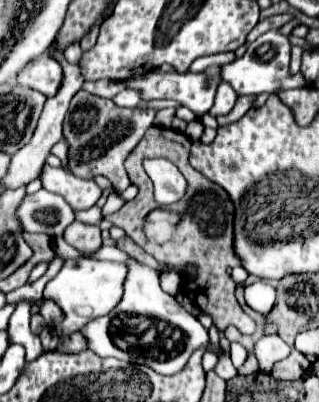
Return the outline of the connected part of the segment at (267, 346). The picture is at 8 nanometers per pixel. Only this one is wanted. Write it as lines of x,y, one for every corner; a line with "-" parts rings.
264,336
254,344
254,356
260,360
260,366
268,372
268,368
285,359
292,350
279,336

